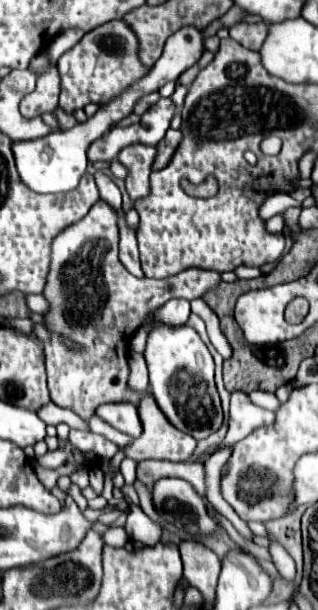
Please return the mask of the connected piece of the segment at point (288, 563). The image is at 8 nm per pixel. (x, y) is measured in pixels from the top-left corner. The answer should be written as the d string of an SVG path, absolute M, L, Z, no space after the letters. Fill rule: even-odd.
M268 535L268 537L272 539L272 545L270 545L270 553L272 553L272 557L276 559L276 567L278 567L280 575L282 575L286 581L294 581L294 577L296 577L294 559L288 555L288 551L286 551L282 545L278 545L278 541L276 541L272 535Z

